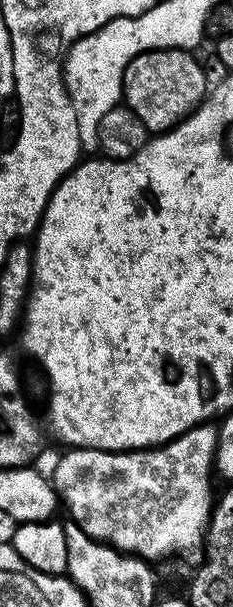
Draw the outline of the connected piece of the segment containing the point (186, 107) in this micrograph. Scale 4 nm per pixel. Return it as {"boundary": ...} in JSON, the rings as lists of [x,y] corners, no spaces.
{"boundary":[[[172,48],[169,50],[146,50],[145,53],[139,54],[127,65],[125,68],[125,76],[123,77],[123,96],[122,101],[125,105],[132,110],[137,116],[137,120],[141,120],[141,124],[145,124],[145,128],[148,132],[166,132],[173,126],[179,125],[188,114],[192,114],[195,107],[203,101],[205,95],[208,93],[209,87],[207,81],[205,80],[205,72],[203,71],[203,63],[197,57],[194,58],[194,53],[180,50],[178,48]]]}

